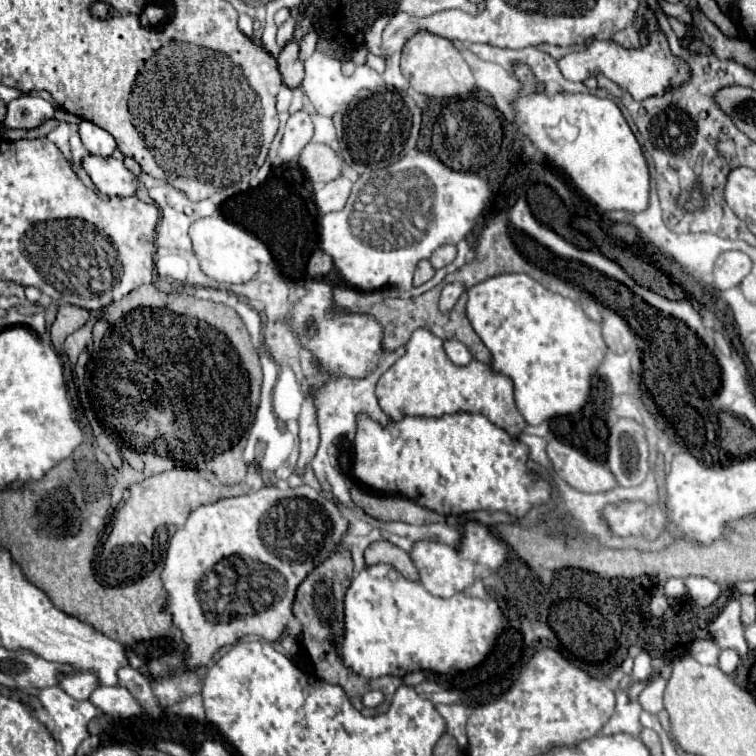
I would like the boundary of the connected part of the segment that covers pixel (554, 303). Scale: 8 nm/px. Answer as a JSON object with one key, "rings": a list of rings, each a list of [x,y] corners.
{"rings":[[[508,273],[474,285],[468,291],[466,315],[472,329],[492,355],[490,369],[512,379],[516,407],[528,425],[540,425],[552,417],[572,415],[584,407],[590,393],[590,377],[600,367],[608,347],[602,339],[600,323],[588,319],[580,303],[548,291],[530,275]]]}

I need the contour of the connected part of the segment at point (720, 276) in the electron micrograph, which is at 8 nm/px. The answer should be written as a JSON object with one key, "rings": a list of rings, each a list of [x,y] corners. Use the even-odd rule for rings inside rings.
{"rings":[[[726,251],[718,257],[714,267],[714,285],[718,289],[728,289],[740,285],[740,281],[750,273],[752,261],[746,253]]]}

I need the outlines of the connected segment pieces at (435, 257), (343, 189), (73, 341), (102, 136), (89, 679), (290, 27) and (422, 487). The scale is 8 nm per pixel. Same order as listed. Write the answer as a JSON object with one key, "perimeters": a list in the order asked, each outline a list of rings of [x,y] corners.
{"perimeters":[[[[444,245],[444,247],[440,247],[440,249],[436,249],[436,251],[432,253],[430,263],[444,267],[444,265],[452,263],[454,257],[456,257],[456,247],[454,247],[454,245]]],[[[338,177],[338,179],[326,183],[324,187],[320,187],[316,191],[316,205],[318,205],[318,209],[322,213],[340,211],[346,205],[350,189],[352,189],[352,181],[346,179],[346,177]]],[[[90,319],[86,325],[82,326],[82,329],[66,337],[64,351],[72,365],[76,364],[80,353],[92,343],[92,325],[94,325],[94,319]]],[[[82,121],[82,123],[80,123],[80,137],[82,137],[84,147],[86,147],[92,155],[112,157],[114,151],[116,151],[114,137],[112,137],[108,131],[96,127],[96,125],[90,123],[90,121]]],[[[78,673],[68,679],[62,677],[58,687],[62,687],[74,699],[88,699],[90,693],[98,687],[98,681],[94,681],[94,673]]],[[[294,9],[292,17],[278,29],[278,45],[280,47],[284,47],[294,37],[294,13],[298,13],[298,9]]],[[[454,413],[438,419],[404,417],[402,421],[390,423],[388,427],[370,421],[370,417],[360,417],[354,447],[354,475],[364,485],[386,493],[400,493],[440,515],[464,515],[472,511],[506,511],[514,517],[524,517],[532,505],[546,503],[552,493],[550,483],[542,479],[540,495],[540,487],[528,473],[526,461],[530,457],[530,449],[520,439],[510,437],[504,429],[490,423],[484,415]]]]}

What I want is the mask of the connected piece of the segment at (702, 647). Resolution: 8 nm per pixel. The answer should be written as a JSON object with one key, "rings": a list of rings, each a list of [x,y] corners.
{"rings":[[[698,639],[690,647],[690,655],[702,665],[716,665],[718,653],[720,653],[718,645],[714,645],[714,641],[710,641],[710,639]]]}

